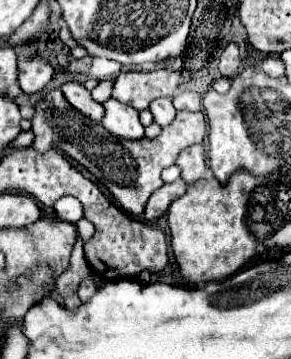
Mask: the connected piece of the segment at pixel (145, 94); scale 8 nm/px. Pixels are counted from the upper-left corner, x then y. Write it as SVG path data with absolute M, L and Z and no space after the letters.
M164 67L158 71L120 73L112 97L142 111L158 97L172 97L180 85L180 73Z

